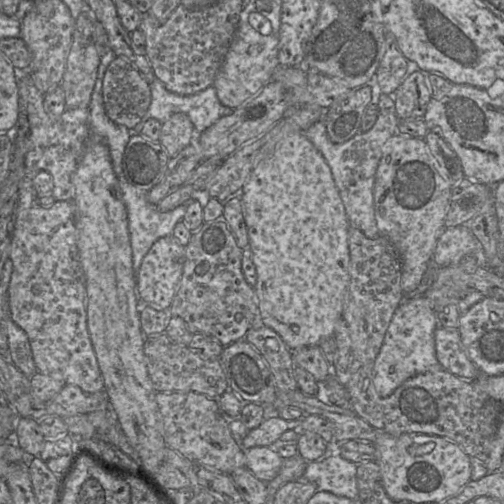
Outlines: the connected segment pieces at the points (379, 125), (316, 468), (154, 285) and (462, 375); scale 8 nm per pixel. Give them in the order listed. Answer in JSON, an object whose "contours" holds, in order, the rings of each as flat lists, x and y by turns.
{"contours":[[[381,93,377,105,379,114,374,126,367,132,357,133,345,143,335,144,330,141,324,120,317,121,304,132,306,138,322,154,331,169,350,227,359,229,370,239,379,237,374,207,375,175,383,154,383,148,387,141,397,134,399,121,394,97]],[[339,454,309,462,302,480,315,483,318,491,330,492,359,503,358,465]],[[173,234,158,239,142,260,137,275,137,294,142,304,158,310,170,308,180,284,186,249]],[[438,326,435,330,435,350,440,366,460,379,474,381,481,375,465,351,458,328]]]}

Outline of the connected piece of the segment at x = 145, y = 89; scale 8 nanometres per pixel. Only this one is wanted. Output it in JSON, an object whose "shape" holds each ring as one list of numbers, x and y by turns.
{"shape":[[116,57,106,69,102,82,103,103,107,117,117,125,133,131,142,121,151,103,151,85,134,63]]}

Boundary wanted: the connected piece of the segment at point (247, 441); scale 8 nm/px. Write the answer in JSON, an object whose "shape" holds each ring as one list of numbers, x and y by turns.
{"shape":[[271,407,267,408,269,418,264,419,259,427,249,431,241,443,241,447,244,450,257,446,270,447,288,430,294,430,302,434,300,430,302,418,292,421,284,420,276,414,273,414,274,410]]}

